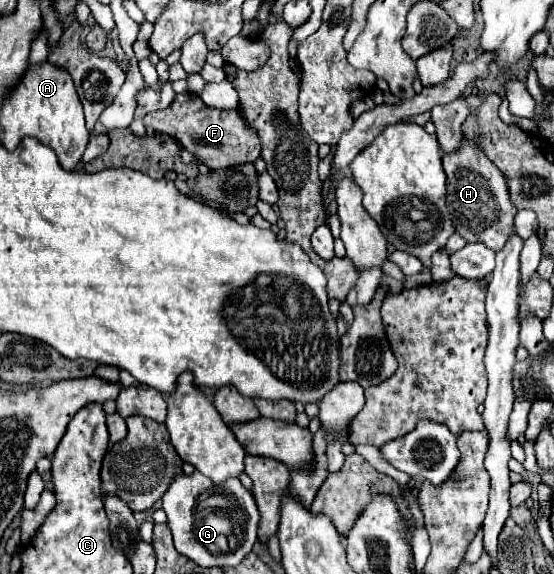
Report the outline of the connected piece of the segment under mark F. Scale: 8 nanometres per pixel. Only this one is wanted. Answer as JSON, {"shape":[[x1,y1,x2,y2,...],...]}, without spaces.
{"shape":[[191,92,177,94,167,108,149,112,145,116,145,126,151,128,153,132,165,132,177,138,177,142,185,150,193,152,211,170,223,170,223,168,255,162,261,154,259,136,247,124,247,120,239,116,239,110,223,112,219,108,211,108,197,94]]}

